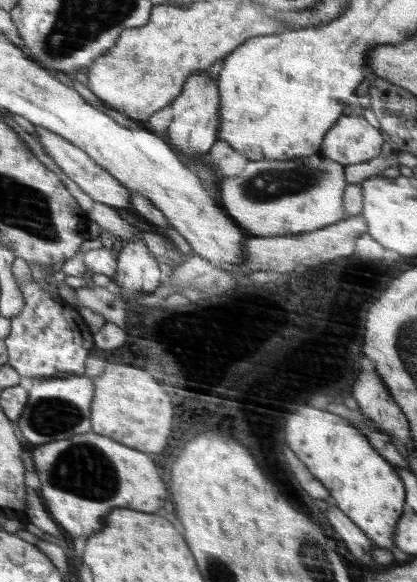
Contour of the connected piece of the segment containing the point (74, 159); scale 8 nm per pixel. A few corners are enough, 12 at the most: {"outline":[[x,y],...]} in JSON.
{"outline":[[45,126],[35,127],[48,155],[88,195],[118,209],[131,189],[88,152]]}

